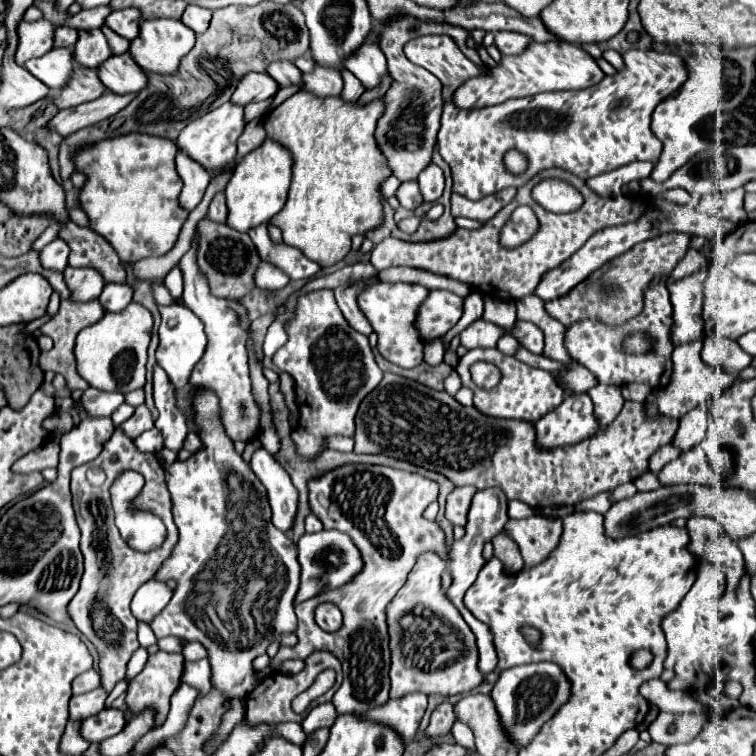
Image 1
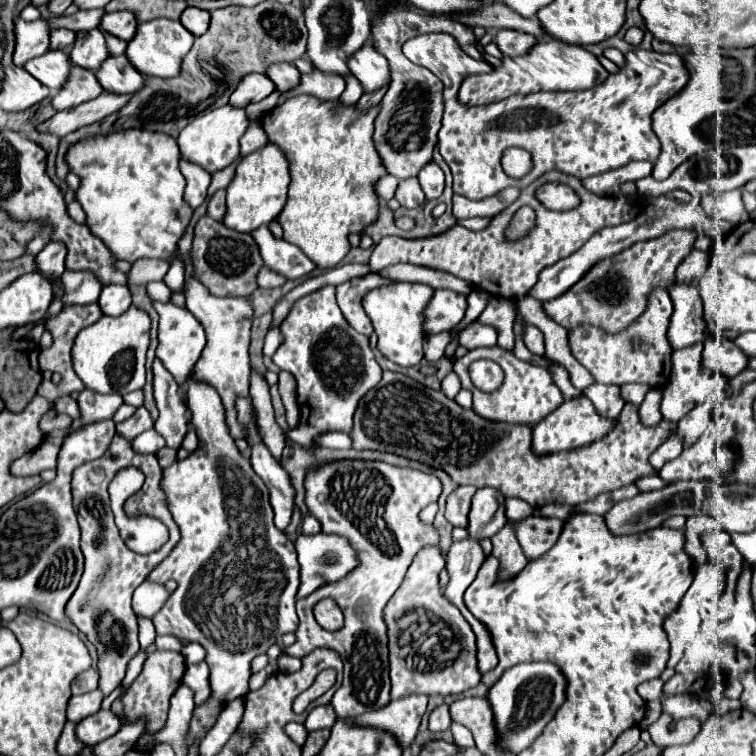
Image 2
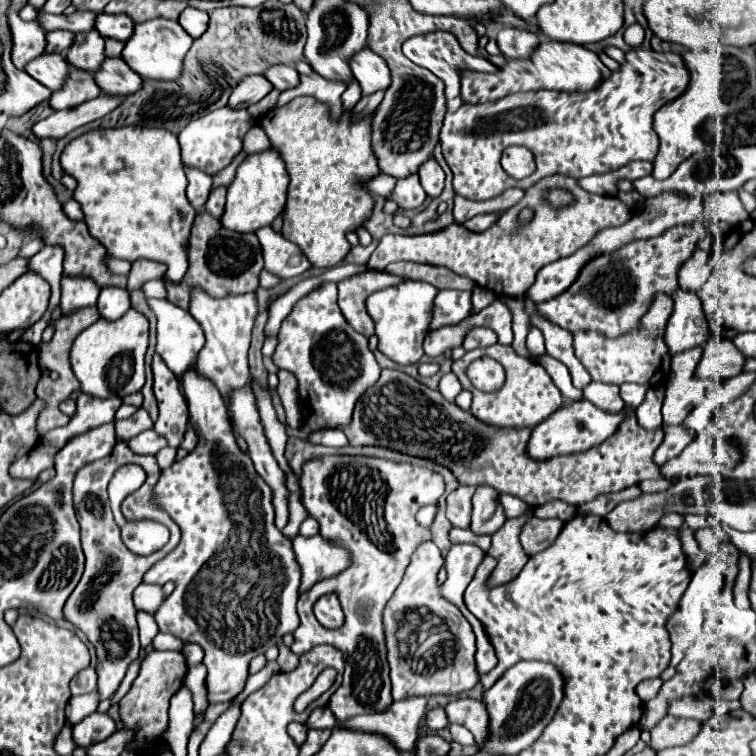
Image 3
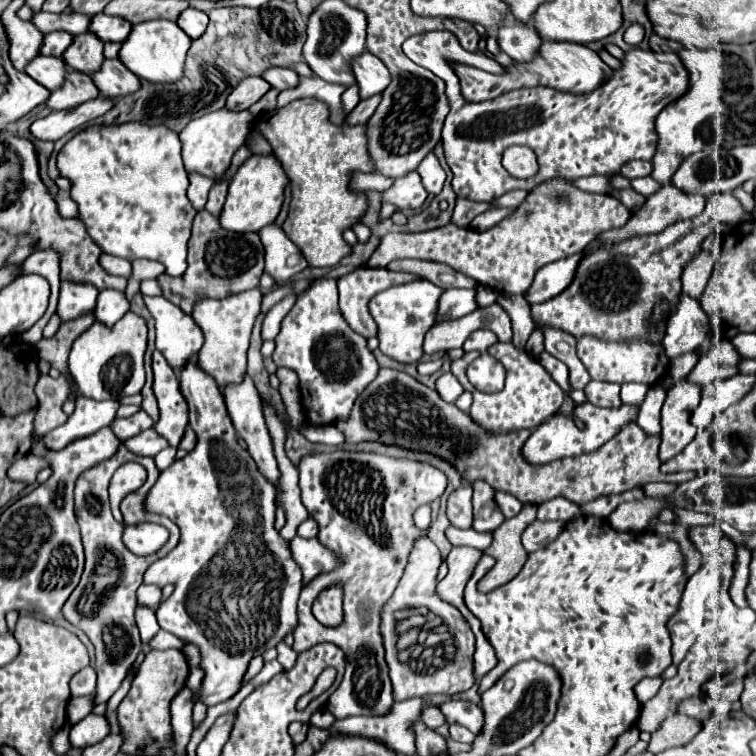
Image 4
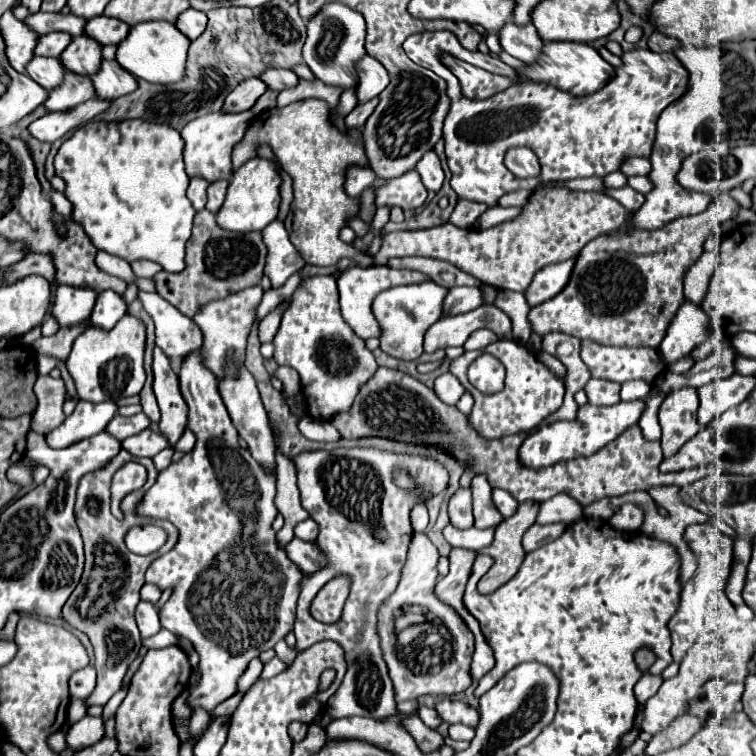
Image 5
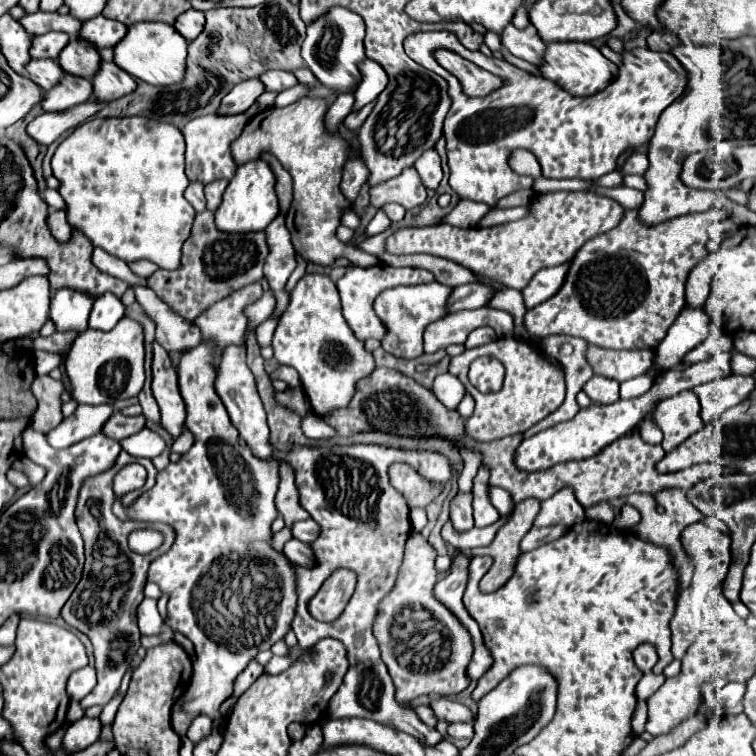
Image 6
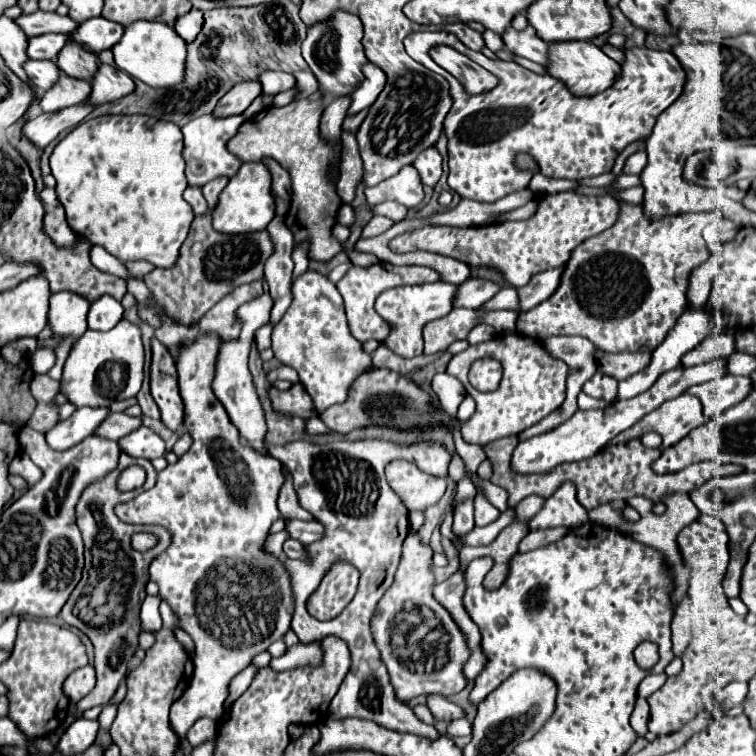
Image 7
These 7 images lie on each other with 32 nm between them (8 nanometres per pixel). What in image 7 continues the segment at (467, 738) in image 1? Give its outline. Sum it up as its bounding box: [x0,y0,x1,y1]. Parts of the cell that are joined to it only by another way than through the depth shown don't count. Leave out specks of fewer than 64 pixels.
[448,718,470,736]

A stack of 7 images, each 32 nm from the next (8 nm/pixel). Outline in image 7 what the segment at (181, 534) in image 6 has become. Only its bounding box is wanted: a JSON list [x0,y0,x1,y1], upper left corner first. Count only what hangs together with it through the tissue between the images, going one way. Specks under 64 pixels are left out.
[114,332,292,734]

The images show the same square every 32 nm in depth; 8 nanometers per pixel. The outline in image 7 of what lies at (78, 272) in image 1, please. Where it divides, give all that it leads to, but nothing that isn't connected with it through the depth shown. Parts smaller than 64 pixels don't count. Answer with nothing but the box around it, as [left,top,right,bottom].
[48,292,90,380]

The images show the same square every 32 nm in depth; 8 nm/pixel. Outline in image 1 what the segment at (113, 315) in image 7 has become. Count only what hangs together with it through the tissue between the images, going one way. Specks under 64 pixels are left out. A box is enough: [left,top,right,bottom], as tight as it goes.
[98,284,132,312]

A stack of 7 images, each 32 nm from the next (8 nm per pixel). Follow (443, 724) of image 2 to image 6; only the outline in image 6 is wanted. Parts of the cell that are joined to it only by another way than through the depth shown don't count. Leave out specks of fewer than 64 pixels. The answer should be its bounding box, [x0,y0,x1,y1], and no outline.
[414,706,436,726]

